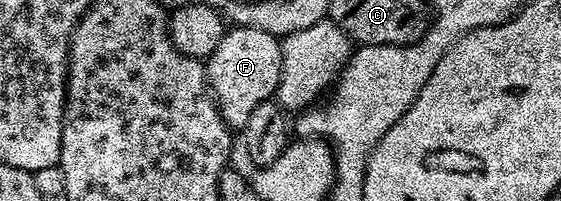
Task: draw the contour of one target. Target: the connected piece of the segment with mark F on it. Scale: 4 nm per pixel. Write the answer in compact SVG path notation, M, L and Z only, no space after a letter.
M235 26L224 31L221 42L206 57L205 81L219 117L228 129L242 130L256 105L278 89L280 47L280 37L272 32Z

